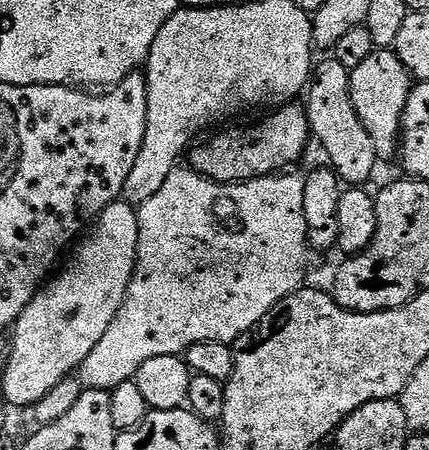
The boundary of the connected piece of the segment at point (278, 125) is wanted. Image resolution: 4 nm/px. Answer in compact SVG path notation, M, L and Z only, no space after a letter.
M287 104L277 107L271 114L274 114L271 118L255 124L254 134L250 130L238 130L235 134L214 132L202 140L207 142L199 141L191 145L188 151L189 169L214 182L237 184L253 178L267 178L270 174L293 167L290 165L305 152L306 145L312 142L306 111L301 105Z

